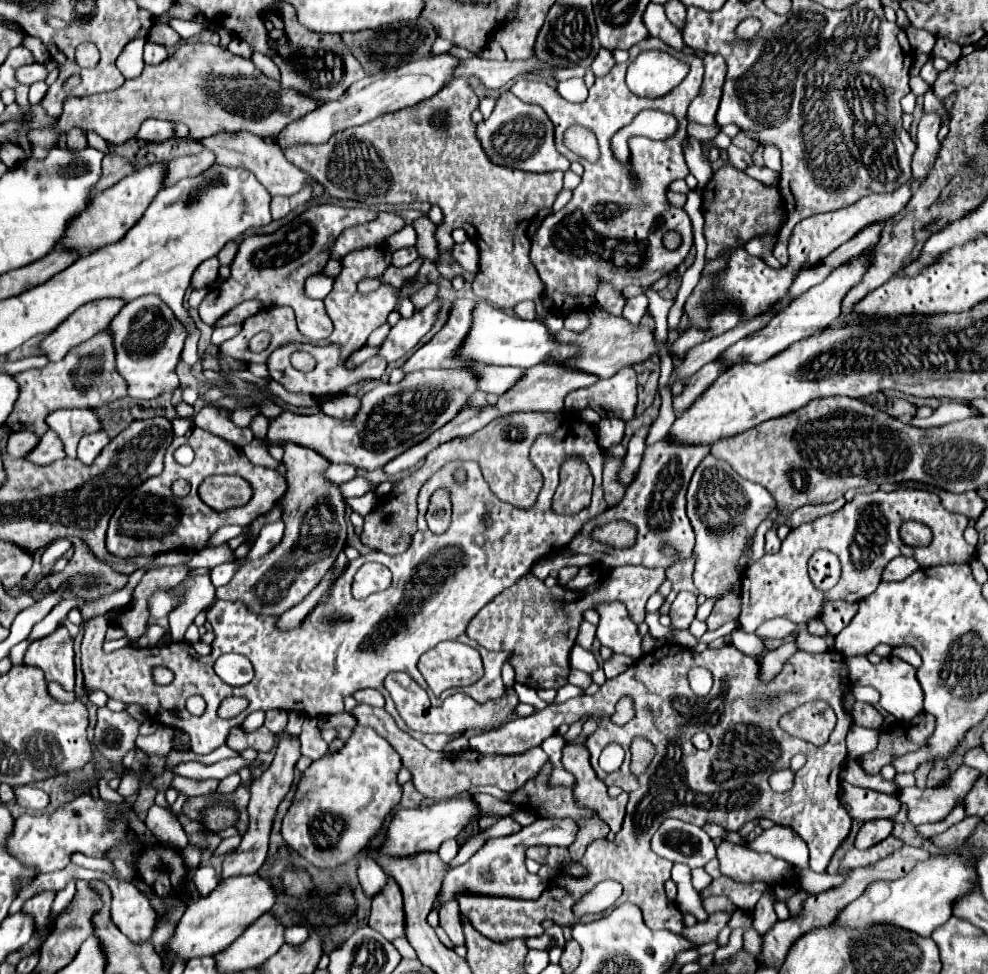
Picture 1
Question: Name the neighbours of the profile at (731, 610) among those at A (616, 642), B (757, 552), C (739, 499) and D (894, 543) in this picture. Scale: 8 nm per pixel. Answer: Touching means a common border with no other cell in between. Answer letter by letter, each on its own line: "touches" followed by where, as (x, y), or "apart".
A: apart
B: apart
C: touches (725, 594)
D: touches (740, 606)

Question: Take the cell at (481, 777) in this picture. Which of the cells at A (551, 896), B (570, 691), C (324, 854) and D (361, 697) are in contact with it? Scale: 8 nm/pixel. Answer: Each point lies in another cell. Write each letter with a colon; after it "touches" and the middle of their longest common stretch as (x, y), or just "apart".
A: touches (502, 753)
B: apart
C: touches (384, 739)
D: touches (371, 705)

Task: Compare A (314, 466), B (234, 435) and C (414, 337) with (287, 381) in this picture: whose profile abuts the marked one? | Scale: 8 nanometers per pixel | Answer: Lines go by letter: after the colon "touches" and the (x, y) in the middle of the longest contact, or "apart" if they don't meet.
A: apart
B: apart
C: touches (383, 357)

